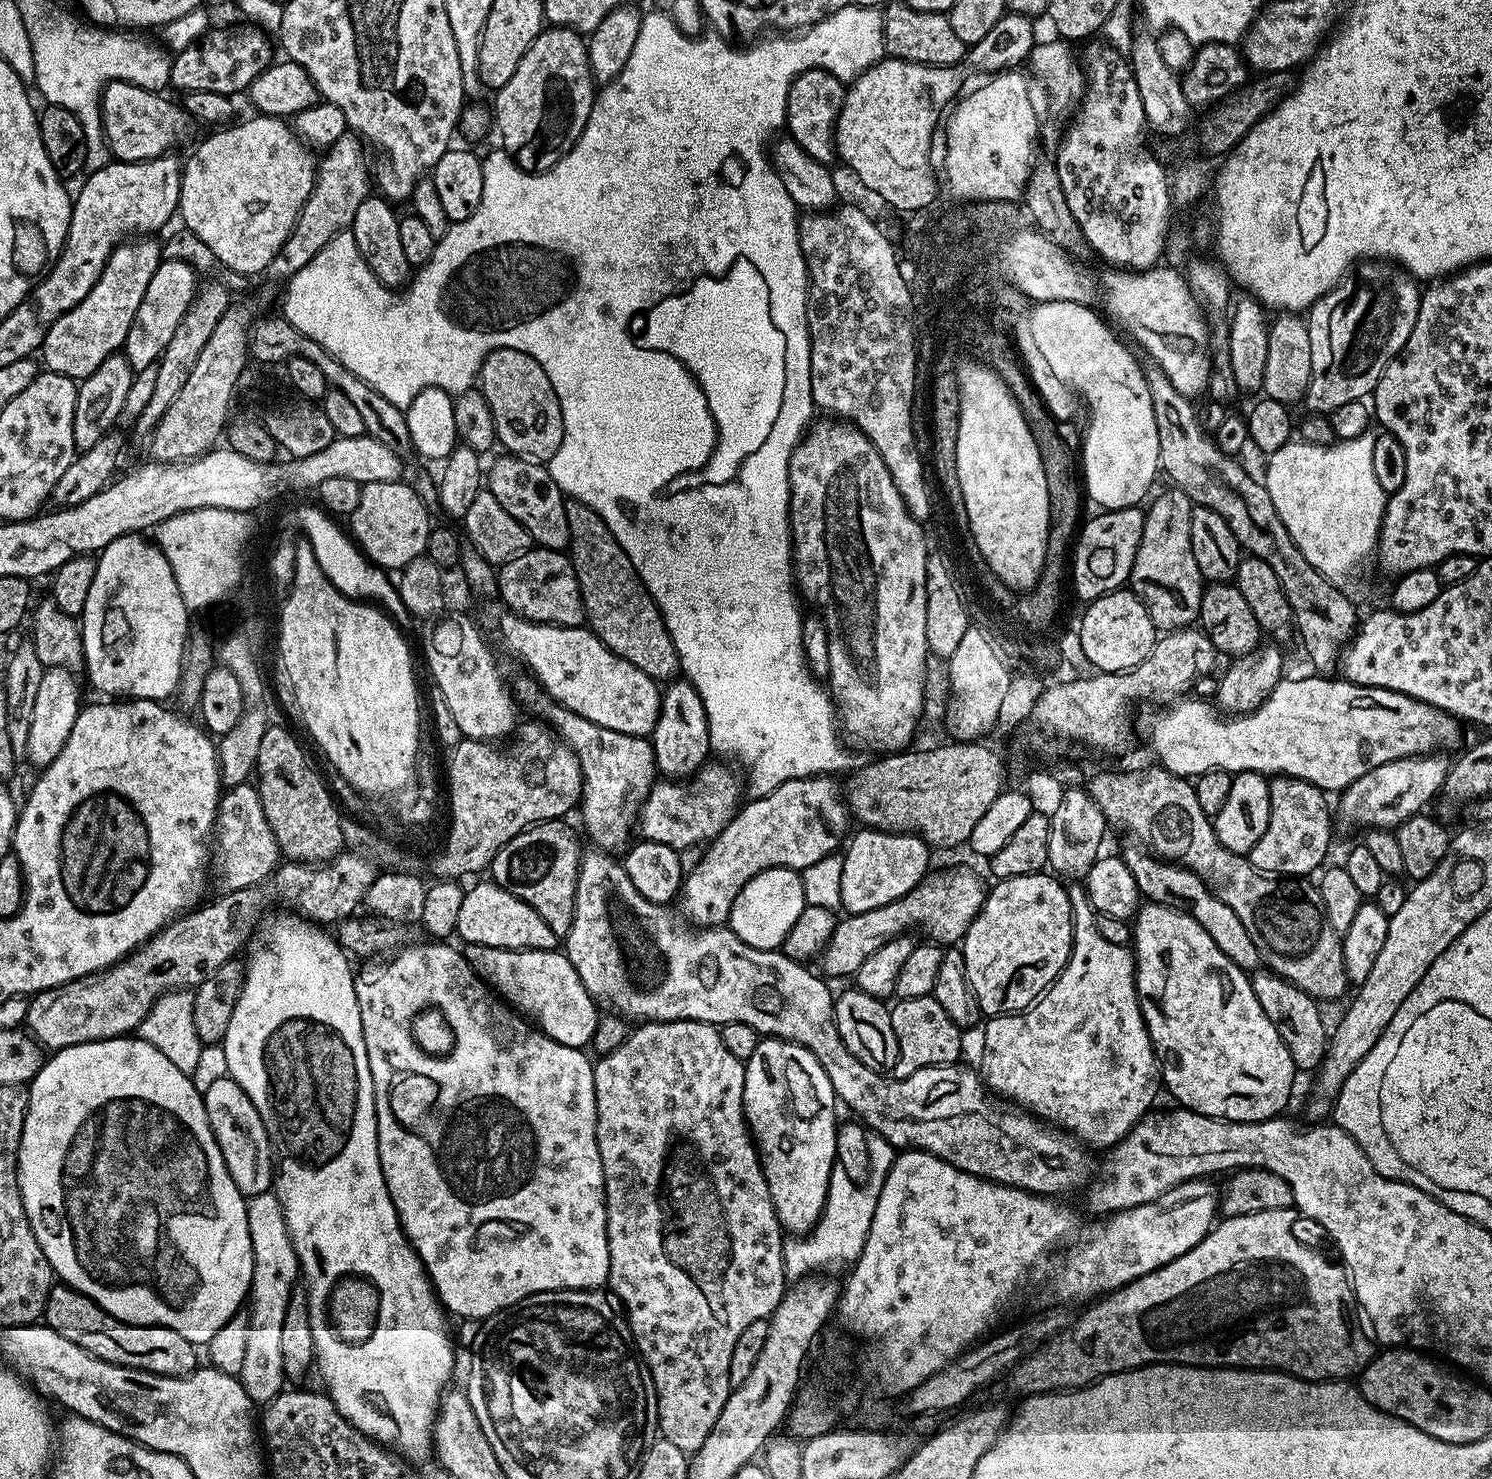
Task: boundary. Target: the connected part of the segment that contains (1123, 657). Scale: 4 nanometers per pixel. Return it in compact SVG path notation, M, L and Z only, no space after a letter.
M1117 590L1087 605L1078 631L1082 650L1090 658L1093 669L1101 672L1128 672L1138 667L1150 654L1158 639L1158 629L1152 624L1146 606L1130 590Z

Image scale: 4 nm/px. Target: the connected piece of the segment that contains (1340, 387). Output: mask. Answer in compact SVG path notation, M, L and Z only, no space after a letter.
M1362 260L1322 298L1307 309L1306 323L1310 334L1310 382L1306 393L1307 411L1329 414L1355 400L1364 400L1375 393L1386 366L1406 346L1410 330L1418 318L1422 288L1399 264L1386 260Z

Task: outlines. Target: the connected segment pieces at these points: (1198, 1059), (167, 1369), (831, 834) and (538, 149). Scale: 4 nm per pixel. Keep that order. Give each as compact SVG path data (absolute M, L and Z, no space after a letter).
M1145 903L1134 917L1134 955L1136 958L1136 997L1140 1003L1140 1013L1144 1025L1148 1028L1148 1036L1152 1039L1152 1049L1156 1052L1156 1059L1162 1077L1163 1087L1168 1088L1170 1095L1176 1099L1177 1105L1183 1106L1203 1116L1213 1116L1219 1120L1237 1120L1238 1122L1258 1122L1271 1120L1281 1115L1292 1096L1292 1083L1298 1077L1298 1069L1290 1058L1290 1050L1282 1042L1278 1030L1274 1030L1274 1022L1266 1018L1266 1010L1254 998L1254 990L1249 973L1237 966L1222 950L1218 950L1218 942L1198 926L1198 922L1189 914L1177 908L1168 908L1165 904Z
M63 1282L57 1283L50 1290L42 1320L49 1328L58 1330L62 1338L78 1342L82 1350L90 1350L90 1354L111 1364L121 1364L127 1368L137 1368L159 1376L185 1376L187 1372L194 1372L198 1367L197 1345L182 1338L182 1334L157 1324L122 1322L99 1308L89 1296L74 1291Z
M828 774L807 776L786 782L765 796L749 799L749 804L747 801L707 845L708 853L697 862L696 869L685 875L678 900L683 919L698 928L727 925L734 898L738 898L742 886L762 870L803 870L833 855L849 835L850 813L841 785L839 788L832 780L835 779Z
M545 27L540 37L530 46L530 50L522 54L522 62L518 62L518 70L514 70L514 78L510 78L506 86L499 88L495 96L494 128L495 131L496 128L500 131L500 136L504 139L503 151L516 161L523 172L537 174L548 172L578 142L590 118L594 99L594 81L585 37L573 28Z

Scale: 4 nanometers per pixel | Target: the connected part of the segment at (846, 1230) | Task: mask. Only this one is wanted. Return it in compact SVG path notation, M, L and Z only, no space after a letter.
M879 1138L873 1139L868 1149L872 1171L868 1173L867 1184L861 1186L847 1179L844 1188L829 1189L824 1212L811 1232L804 1235L796 1234L785 1239L784 1274L789 1281L795 1282L813 1274L836 1274L832 1272L838 1271L839 1268L847 1269L855 1264L862 1254L884 1179L898 1155L897 1149L893 1148L887 1140Z

